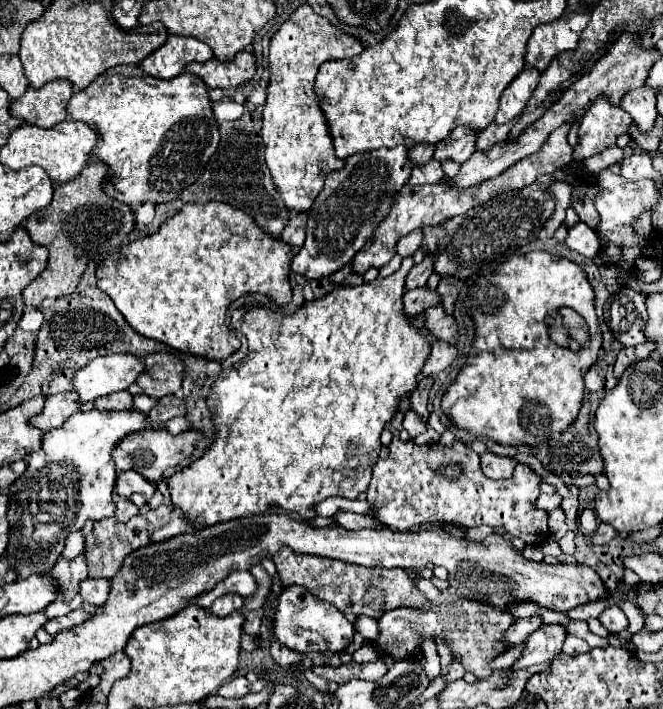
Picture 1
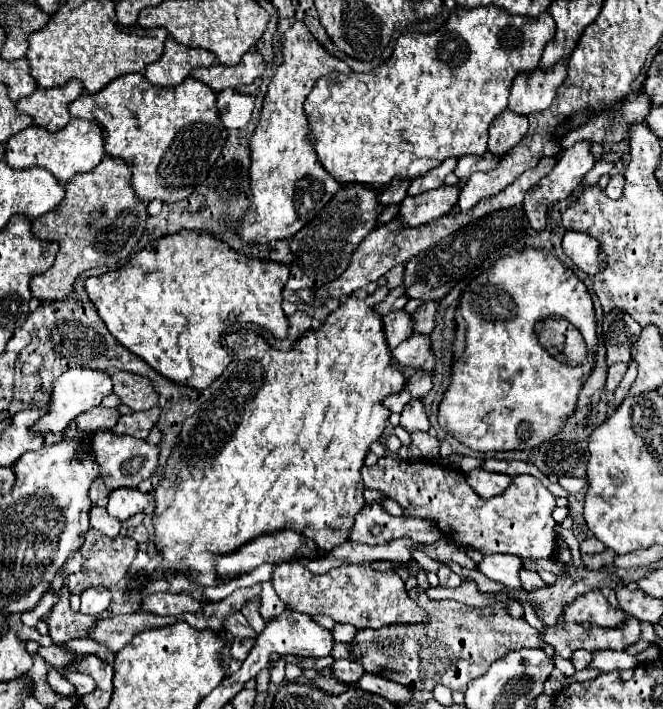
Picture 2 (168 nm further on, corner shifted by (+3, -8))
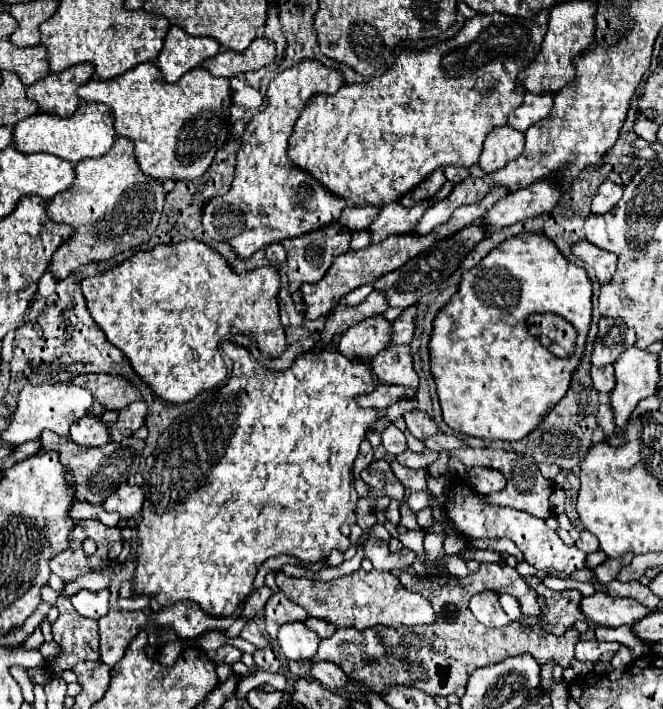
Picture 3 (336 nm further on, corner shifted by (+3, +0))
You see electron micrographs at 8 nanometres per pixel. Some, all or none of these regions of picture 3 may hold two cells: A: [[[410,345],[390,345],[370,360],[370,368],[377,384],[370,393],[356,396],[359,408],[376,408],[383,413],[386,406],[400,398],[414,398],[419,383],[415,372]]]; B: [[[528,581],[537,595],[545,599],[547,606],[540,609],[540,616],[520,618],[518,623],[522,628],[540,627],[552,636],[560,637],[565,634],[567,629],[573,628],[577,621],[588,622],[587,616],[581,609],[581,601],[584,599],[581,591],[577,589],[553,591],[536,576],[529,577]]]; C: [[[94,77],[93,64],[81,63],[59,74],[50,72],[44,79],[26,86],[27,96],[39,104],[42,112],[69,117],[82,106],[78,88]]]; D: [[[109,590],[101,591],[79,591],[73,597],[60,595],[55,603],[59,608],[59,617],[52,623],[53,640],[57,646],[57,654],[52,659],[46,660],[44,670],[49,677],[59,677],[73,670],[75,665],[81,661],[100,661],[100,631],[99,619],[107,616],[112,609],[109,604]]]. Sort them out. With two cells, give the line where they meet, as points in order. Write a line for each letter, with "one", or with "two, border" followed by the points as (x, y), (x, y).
A: two, border (377, 383), (403, 385), (414, 391)
B: one
C: one
D: two, border (70, 598), (72, 607), (81, 616), (98, 621)

